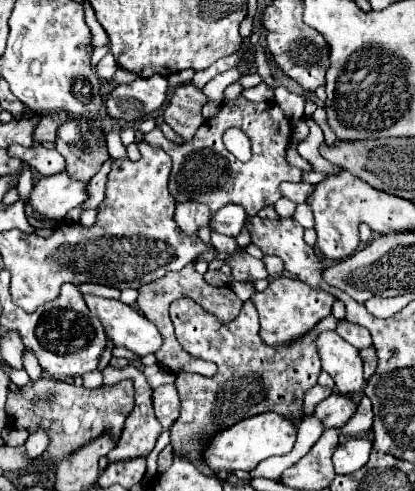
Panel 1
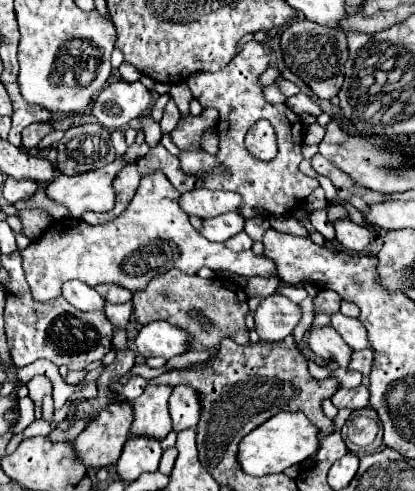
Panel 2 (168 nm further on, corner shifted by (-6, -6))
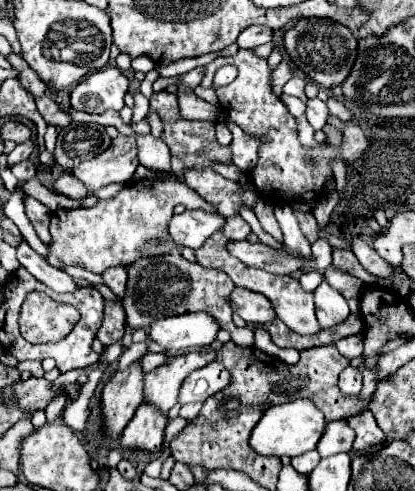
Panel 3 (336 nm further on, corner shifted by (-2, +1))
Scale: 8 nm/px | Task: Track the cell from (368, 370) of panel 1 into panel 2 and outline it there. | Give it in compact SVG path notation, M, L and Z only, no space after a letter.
M370 349L352 351L348 369L352 369L352 371L360 371L364 377L368 377L370 371L372 371L372 359L374 359L374 353L372 353Z

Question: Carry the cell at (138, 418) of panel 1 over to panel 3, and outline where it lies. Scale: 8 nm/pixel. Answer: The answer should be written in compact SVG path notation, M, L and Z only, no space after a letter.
M214 350L206 352L190 352L184 356L176 356L170 364L164 364L150 374L144 376L144 402L154 404L162 414L176 404L176 396L182 380L196 368L202 368L214 360Z

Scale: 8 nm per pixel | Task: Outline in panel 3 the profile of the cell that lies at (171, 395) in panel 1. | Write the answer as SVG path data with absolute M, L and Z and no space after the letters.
M212 362L204 368L198 368L184 378L178 394L178 404L184 406L190 402L204 402L208 396L228 386L228 382L230 374L220 362Z

